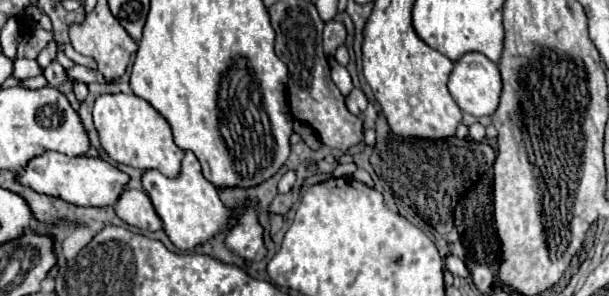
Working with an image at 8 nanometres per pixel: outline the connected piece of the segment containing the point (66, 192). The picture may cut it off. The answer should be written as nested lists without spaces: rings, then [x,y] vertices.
[[[46,151],[40,157],[34,157],[26,171],[18,175],[18,181],[38,193],[50,195],[50,197],[58,197],[64,199],[68,203],[80,205],[80,207],[106,207],[106,205],[114,205],[120,197],[120,193],[124,191],[124,185],[128,183],[128,175],[124,171],[120,171],[116,165],[110,165],[104,159],[98,157],[68,157],[64,153],[56,153],[56,151]]]

